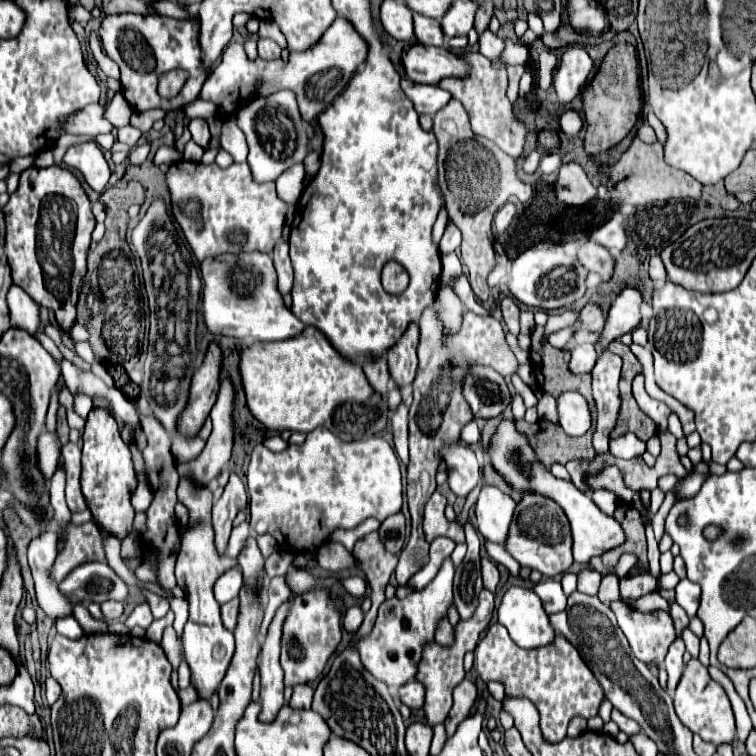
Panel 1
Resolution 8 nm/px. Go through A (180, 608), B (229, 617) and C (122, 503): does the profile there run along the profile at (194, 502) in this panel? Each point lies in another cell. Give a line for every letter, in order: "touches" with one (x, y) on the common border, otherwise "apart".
A: touches (188, 615)
B: touches (222, 620)
C: apart

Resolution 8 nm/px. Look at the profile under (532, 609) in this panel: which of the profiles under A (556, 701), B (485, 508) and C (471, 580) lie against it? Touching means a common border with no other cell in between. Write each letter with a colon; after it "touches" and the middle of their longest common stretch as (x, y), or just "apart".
A: touches (517, 644)
B: apart
C: apart

